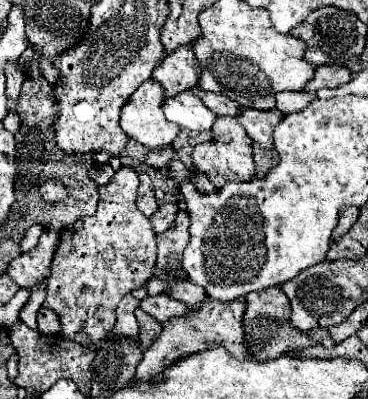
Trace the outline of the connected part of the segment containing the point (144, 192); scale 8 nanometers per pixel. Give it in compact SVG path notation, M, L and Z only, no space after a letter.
M140 171L138 177L140 177L140 187L138 187L136 205L138 205L138 209L140 209L146 217L150 217L150 215L156 211L156 207L158 207L158 201L156 201L156 197L154 197L154 185L152 185L152 179L148 177L146 171Z

